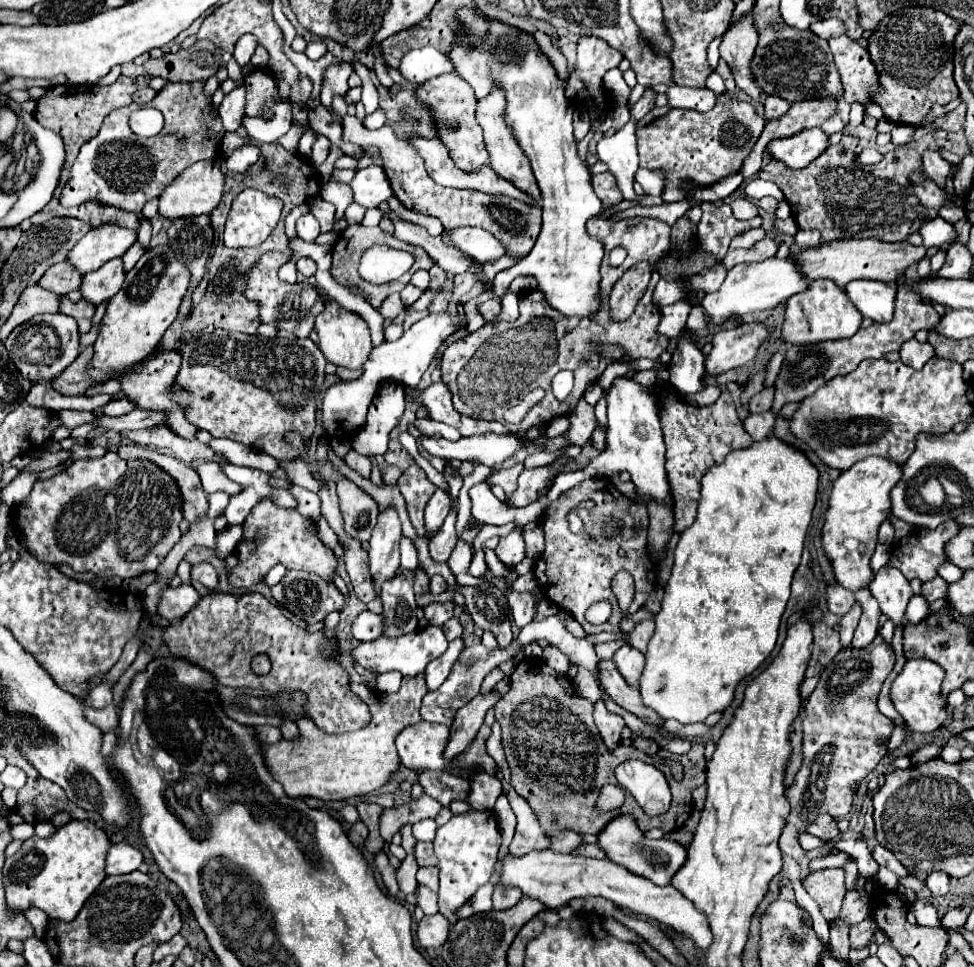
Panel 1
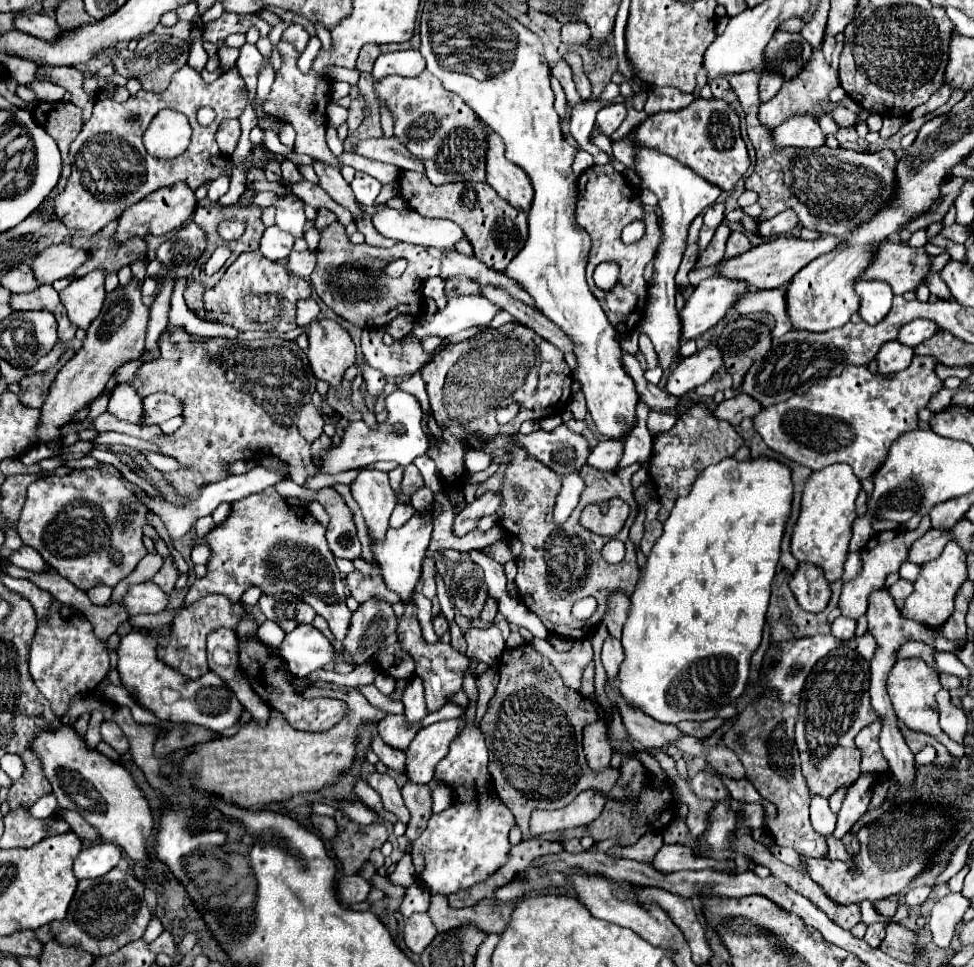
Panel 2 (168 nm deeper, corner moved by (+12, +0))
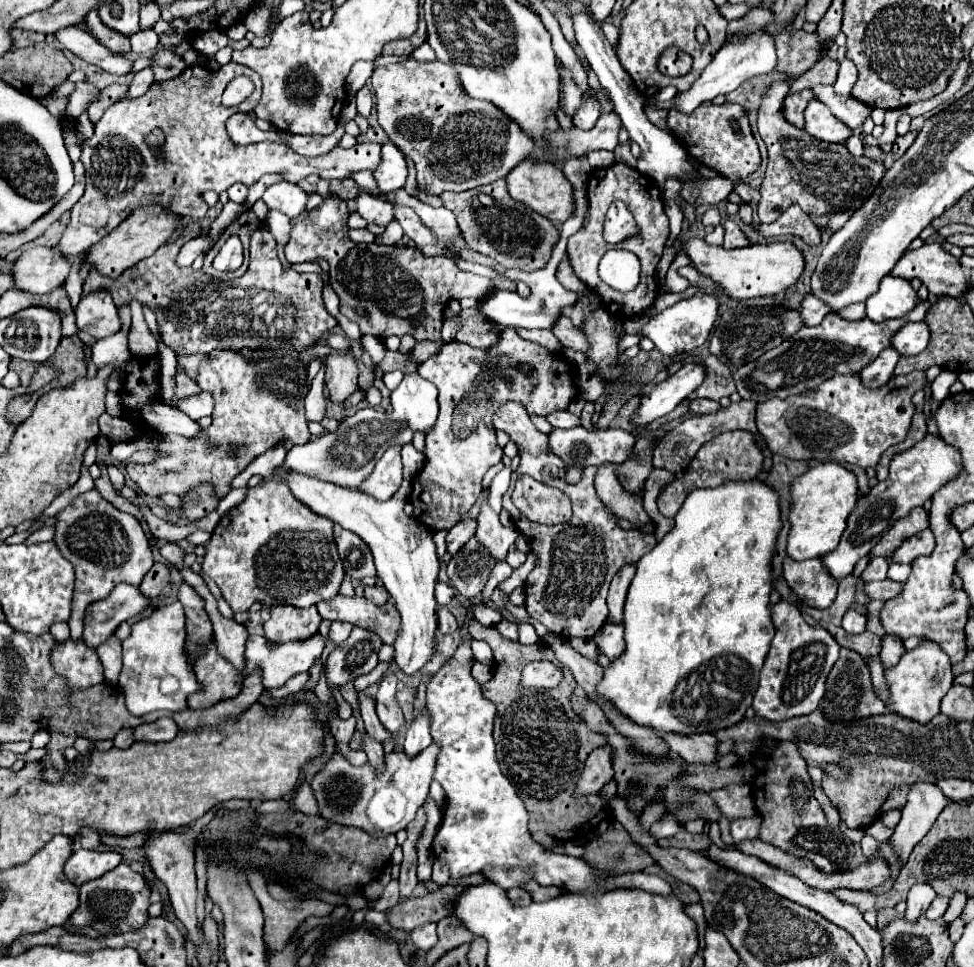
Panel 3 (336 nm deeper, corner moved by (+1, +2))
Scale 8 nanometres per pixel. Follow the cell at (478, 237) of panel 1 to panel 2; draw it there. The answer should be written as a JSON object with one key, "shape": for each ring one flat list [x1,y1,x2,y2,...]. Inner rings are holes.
{"shape":[[383,207,381,211,371,215,373,227,389,239,415,243,423,247,453,247,463,235,455,223,447,219,421,219,415,211,397,211,391,207]]}

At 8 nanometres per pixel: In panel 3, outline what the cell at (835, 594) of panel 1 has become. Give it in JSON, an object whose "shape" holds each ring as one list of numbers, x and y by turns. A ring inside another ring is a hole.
{"shape":[[786,557,784,579,792,593,810,607,826,609,836,599,838,581,834,581,834,577,826,573,826,565,822,565,822,559,794,561]]}

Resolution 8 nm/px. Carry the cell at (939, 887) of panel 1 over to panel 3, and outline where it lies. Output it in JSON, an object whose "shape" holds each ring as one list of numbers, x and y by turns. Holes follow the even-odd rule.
{"shape":[[914,885,906,899,906,903,908,903,908,909,904,913,906,919,908,921,918,919,928,909,928,905,932,903,934,897,936,897,936,893,934,893,934,889,930,889,930,885]]}

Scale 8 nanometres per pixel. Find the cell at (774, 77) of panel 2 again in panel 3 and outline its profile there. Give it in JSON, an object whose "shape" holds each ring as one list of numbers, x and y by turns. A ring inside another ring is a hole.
{"shape":[[790,21,790,25,786,25,786,29,776,35,776,71,786,79,798,79,816,63,820,49,822,45,818,43,816,33,808,35,802,29,794,29,794,21]]}

